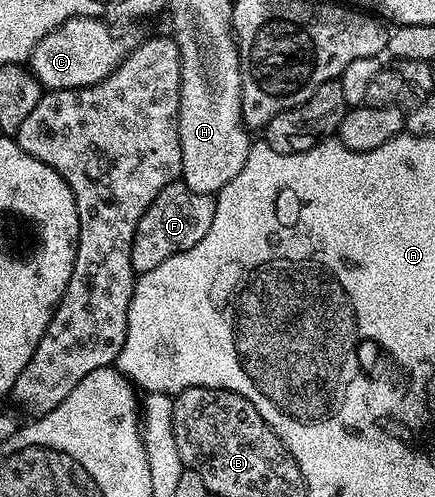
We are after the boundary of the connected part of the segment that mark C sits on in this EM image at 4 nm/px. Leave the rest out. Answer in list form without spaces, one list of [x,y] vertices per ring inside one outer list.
[[[74,16],[57,26],[31,52],[29,67],[44,89],[84,88],[101,82],[124,60],[133,47],[133,40],[122,36],[106,19]]]

